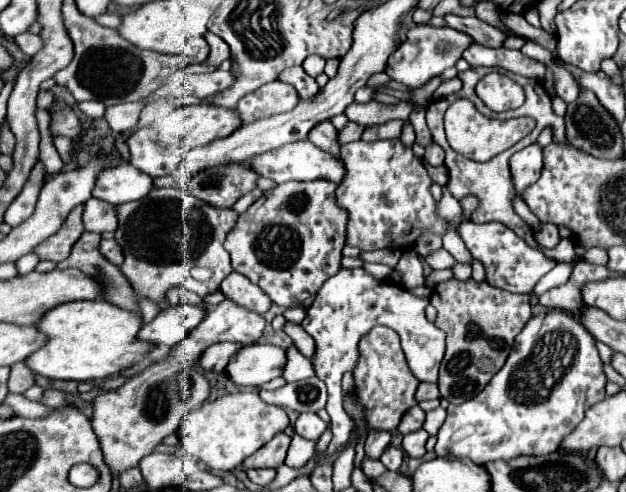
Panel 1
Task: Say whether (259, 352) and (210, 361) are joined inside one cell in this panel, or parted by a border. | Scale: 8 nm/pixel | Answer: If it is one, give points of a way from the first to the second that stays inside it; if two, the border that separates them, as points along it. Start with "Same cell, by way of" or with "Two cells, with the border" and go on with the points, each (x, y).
Two cells, with the border (225, 372), (227, 366), (229, 366), (233, 358), (235, 358), (237, 354), (245, 346)

